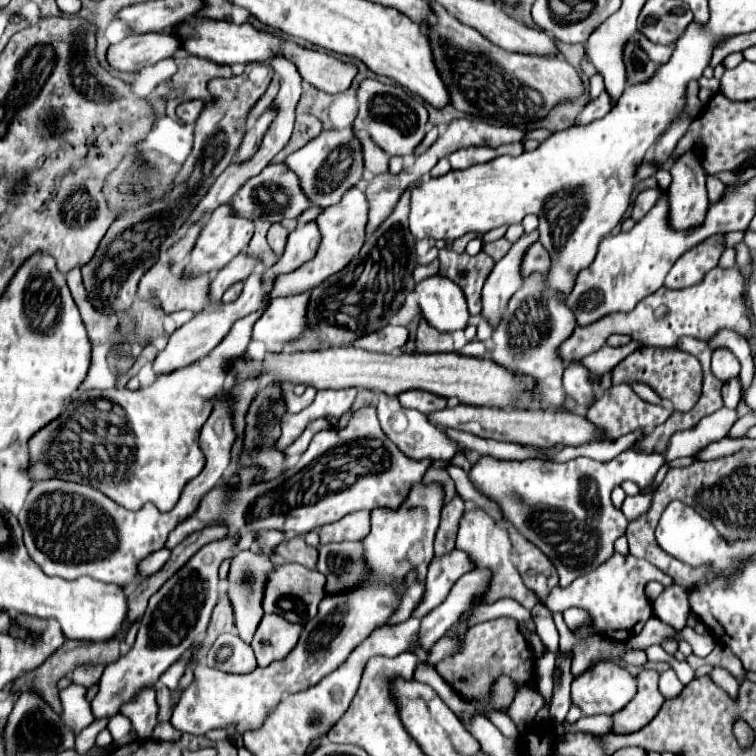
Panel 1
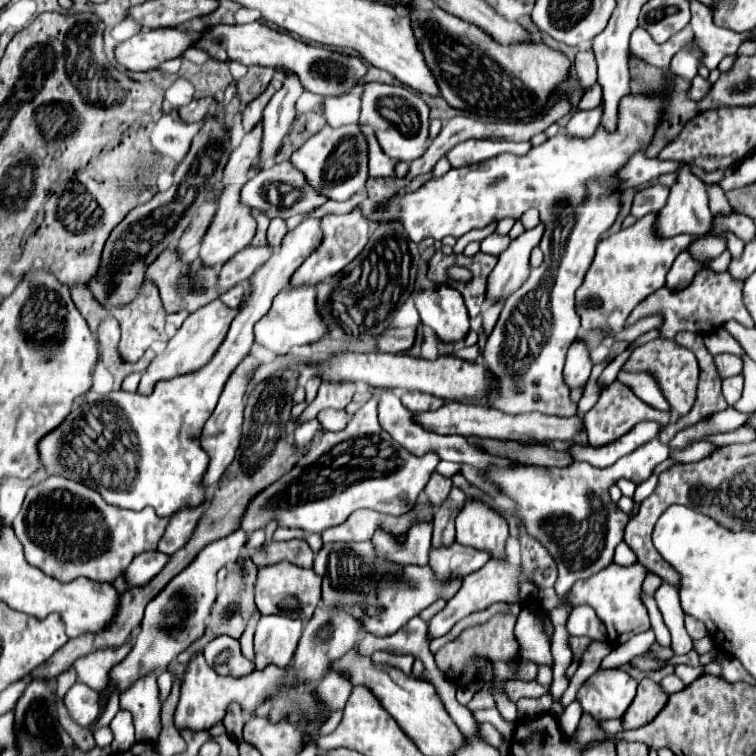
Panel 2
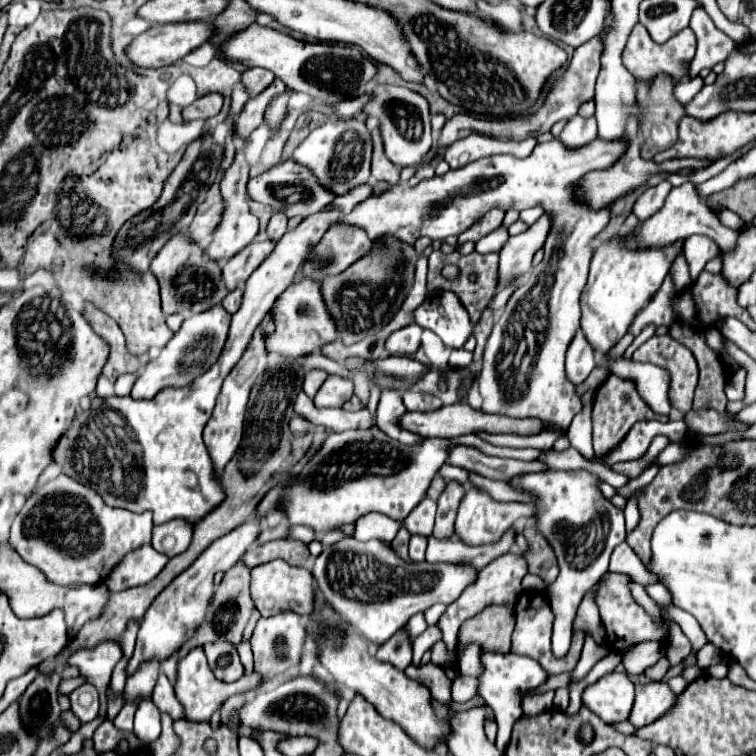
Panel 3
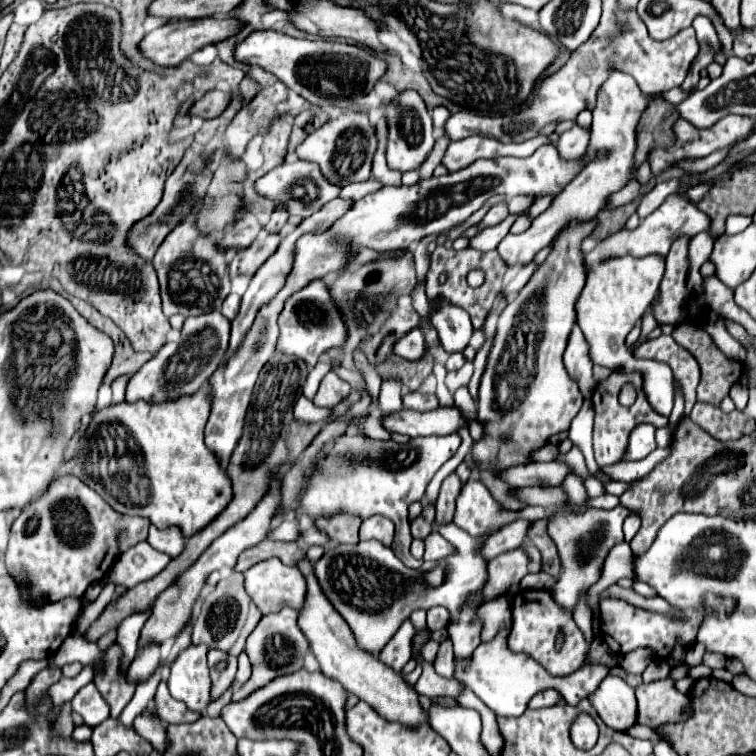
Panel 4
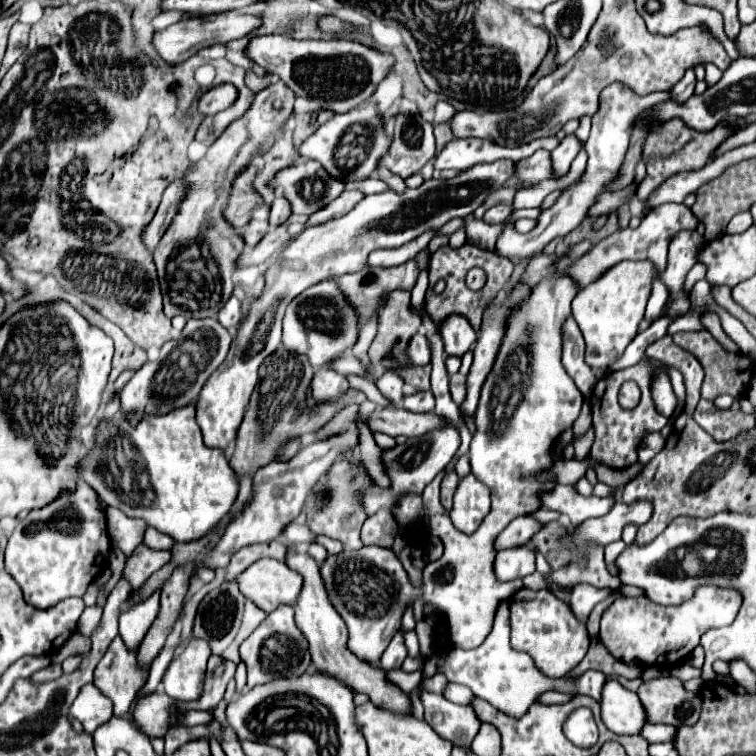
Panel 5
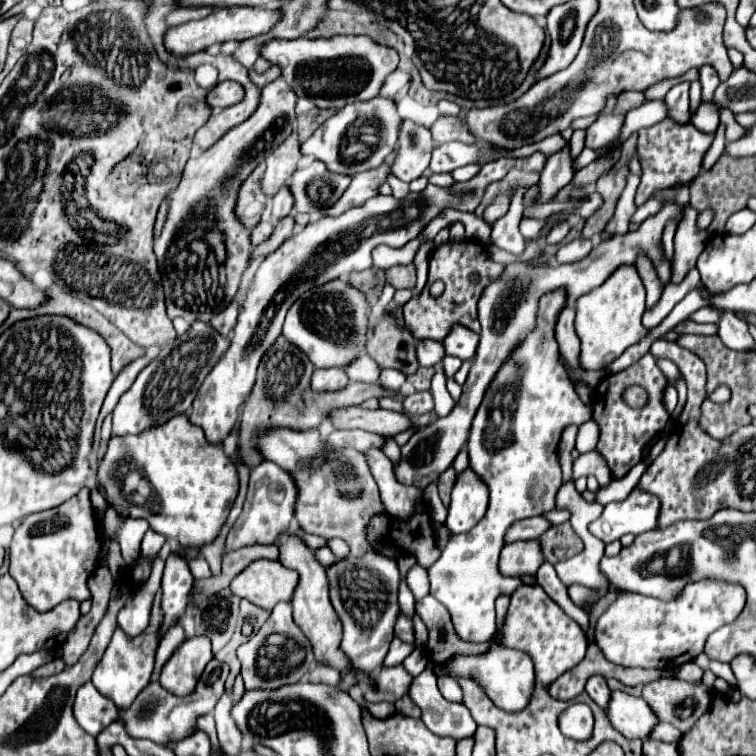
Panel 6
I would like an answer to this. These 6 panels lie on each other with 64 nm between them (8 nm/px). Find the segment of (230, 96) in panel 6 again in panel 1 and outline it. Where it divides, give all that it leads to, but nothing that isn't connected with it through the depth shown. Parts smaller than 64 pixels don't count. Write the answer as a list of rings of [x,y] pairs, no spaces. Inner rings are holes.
[[[188,100],[188,102],[182,102],[178,104],[176,108],[176,116],[184,123],[192,124],[195,123],[196,118],[202,112],[204,108],[204,102],[202,100]]]

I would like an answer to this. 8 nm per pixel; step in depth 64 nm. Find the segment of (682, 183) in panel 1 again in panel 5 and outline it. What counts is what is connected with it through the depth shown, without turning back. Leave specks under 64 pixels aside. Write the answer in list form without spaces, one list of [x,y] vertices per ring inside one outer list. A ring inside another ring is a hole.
[[[662,204],[658,208],[654,208],[638,228],[624,228],[618,230],[614,234],[610,234],[608,238],[600,240],[590,252],[586,252],[586,256],[580,256],[578,260],[574,260],[574,264],[570,264],[570,276],[580,284],[580,288],[584,288],[586,284],[594,282],[600,274],[604,274],[610,266],[622,262],[622,260],[652,260],[656,264],[656,268],[660,272],[664,272],[664,260],[666,260],[666,248],[670,244],[670,240],[680,232],[680,230],[696,230],[700,224],[700,220],[694,216],[694,212],[684,206],[684,204]]]

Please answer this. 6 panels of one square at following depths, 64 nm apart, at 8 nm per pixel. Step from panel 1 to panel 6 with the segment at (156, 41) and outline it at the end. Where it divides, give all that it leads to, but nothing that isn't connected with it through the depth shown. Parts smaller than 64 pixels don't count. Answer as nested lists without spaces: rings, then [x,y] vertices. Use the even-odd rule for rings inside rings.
[[[222,8],[222,10],[216,10],[214,14],[210,14],[206,18],[168,28],[168,32],[164,34],[164,48],[168,54],[174,54],[174,56],[194,54],[194,52],[206,50],[208,46],[212,46],[216,42],[246,40],[246,38],[258,36],[262,32],[268,32],[278,18],[280,18],[278,10],[258,10],[256,12],[252,8]]]

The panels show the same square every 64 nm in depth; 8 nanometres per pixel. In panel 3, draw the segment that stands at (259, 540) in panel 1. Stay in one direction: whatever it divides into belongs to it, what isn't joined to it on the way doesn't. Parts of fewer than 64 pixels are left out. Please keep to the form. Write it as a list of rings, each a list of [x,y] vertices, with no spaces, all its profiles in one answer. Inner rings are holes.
[[[290,526],[288,528],[288,538],[296,538],[296,540],[300,540],[304,544],[310,544],[316,538],[316,534],[306,526]]]

